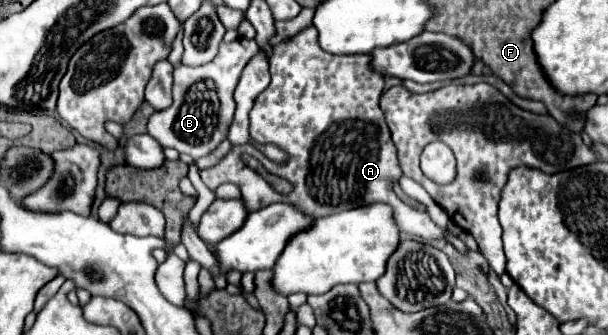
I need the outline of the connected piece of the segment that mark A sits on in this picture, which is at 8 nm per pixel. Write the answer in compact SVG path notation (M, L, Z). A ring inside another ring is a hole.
M314 26L302 30L292 38L292 42L282 42L276 44L270 56L270 74L272 82L270 86L260 92L254 100L254 108L250 110L250 138L256 144L274 144L280 150L288 154L286 162L272 162L266 158L254 144L242 144L242 146L232 146L232 150L214 166L204 168L200 172L202 182L214 192L220 184L232 182L240 188L242 200L246 204L248 212L266 208L274 202L284 202L294 208L298 208L304 216L310 218L320 218L320 216L330 216L334 212L374 204L374 202L386 202L394 210L394 222L398 228L422 236L422 238L444 238L442 230L430 220L426 212L418 212L406 202L402 202L392 186L400 180L402 170L396 158L396 148L392 144L388 126L384 122L384 114L378 106L382 88L384 88L384 78L378 76L368 68L370 56L330 56L328 52L322 52L318 48L318 32L314 32ZM242 152L248 152L256 160L264 164L264 168L280 178L288 178L288 182L294 186L290 194L278 194L258 172L248 168L242 162Z

